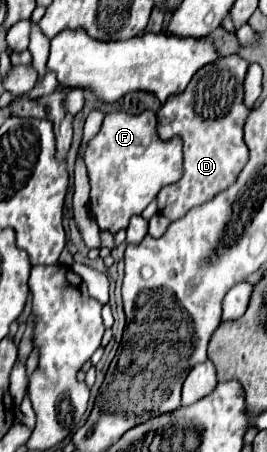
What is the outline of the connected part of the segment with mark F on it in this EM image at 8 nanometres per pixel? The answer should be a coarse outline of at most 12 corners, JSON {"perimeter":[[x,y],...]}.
{"perimeter":[[108,112],[84,162],[112,234],[184,174],[156,112]]}

